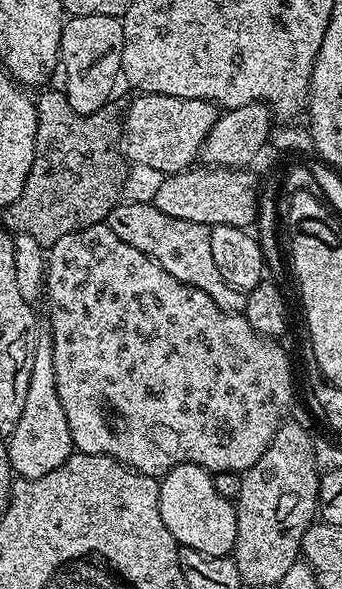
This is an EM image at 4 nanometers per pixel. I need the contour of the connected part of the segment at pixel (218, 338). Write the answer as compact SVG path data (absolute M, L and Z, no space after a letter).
M106 223L79 229L70 235L62 235L62 239L58 239L58 243L51 245L46 253L44 283L46 286L46 301L48 299L48 322L46 322L46 328L52 343L54 383L58 387L58 399L62 399L62 411L66 411L66 423L70 423L70 435L72 436L73 446L79 452L101 453L107 457L113 457L115 461L121 461L122 464L135 469L136 472L145 473L147 477L159 478L172 470L175 465L181 465L182 463L201 465L211 474L221 473L222 471L234 471L235 473L243 474L245 469L254 467L254 463L258 463L258 459L262 459L262 451L266 451L266 447L270 447L278 427L289 420L291 413L288 412L292 409L292 365L288 362L287 351L280 346L281 342L271 337L264 337L258 331L254 331L254 327L250 327L250 323L244 318L243 313L222 311L222 307L218 307L218 303L214 303L214 299L210 299L210 295L206 295L206 291L198 291L198 287L190 287L178 279L174 279L174 275L170 275L170 271L162 271L162 267L157 261L150 259L142 251L138 251L138 247L130 247L130 243L125 243L123 239L118 239L118 235L114 235L114 231L110 231L110 227Z

